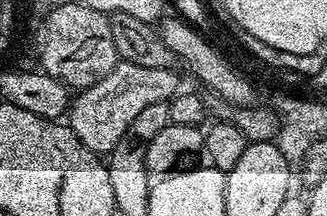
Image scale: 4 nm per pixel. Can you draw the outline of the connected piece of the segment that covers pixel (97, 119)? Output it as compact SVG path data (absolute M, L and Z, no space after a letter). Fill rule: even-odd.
M117 60L106 79L98 79L98 83L89 89L81 89L75 94L66 114L66 124L86 148L99 155L107 155L118 143L118 139L126 135L126 127L130 127L131 121L144 108L153 103L168 102L176 96L181 85L174 74L172 69L138 67L134 63Z

